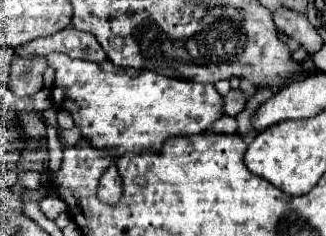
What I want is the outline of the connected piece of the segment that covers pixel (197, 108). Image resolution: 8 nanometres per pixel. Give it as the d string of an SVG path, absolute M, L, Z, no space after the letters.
M50 53L46 61L56 71L52 87L54 107L70 113L82 131L80 137L94 149L110 149L110 157L158 149L168 139L204 133L224 115L222 97L212 85L170 79L154 71L118 67L108 61L90 63L64 53Z

